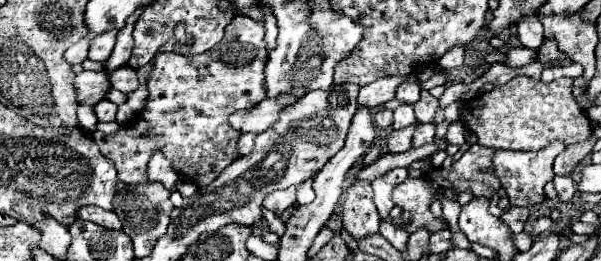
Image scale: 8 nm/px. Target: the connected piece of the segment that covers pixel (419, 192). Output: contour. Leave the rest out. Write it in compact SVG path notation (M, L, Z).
M471 144L467 152L459 160L451 164L451 168L431 168L425 172L423 178L407 178L403 184L399 184L393 192L393 204L401 208L401 216L393 218L393 226L405 228L407 232L415 232L417 228L429 228L429 234L435 234L443 228L447 228L443 218L435 218L431 214L431 202L433 200L457 200L461 192L471 192L473 196L491 198L493 192L501 188L497 176L491 172L491 156L493 148Z

